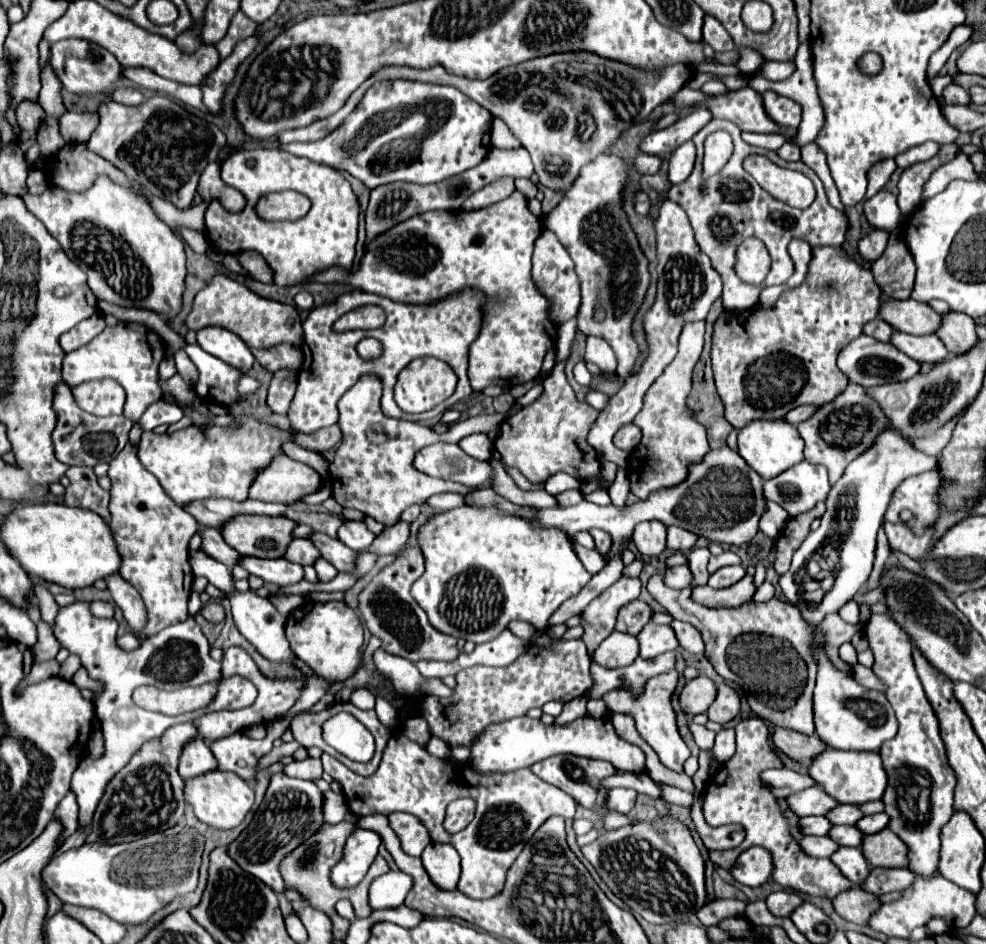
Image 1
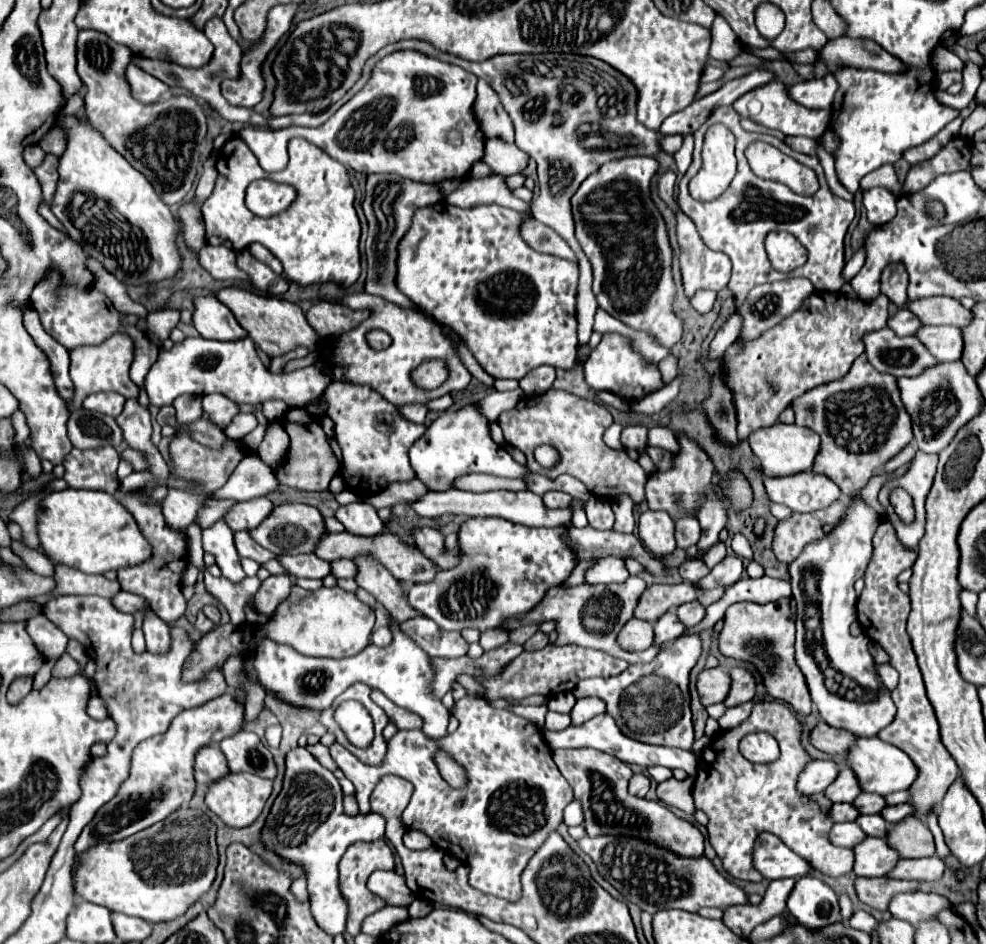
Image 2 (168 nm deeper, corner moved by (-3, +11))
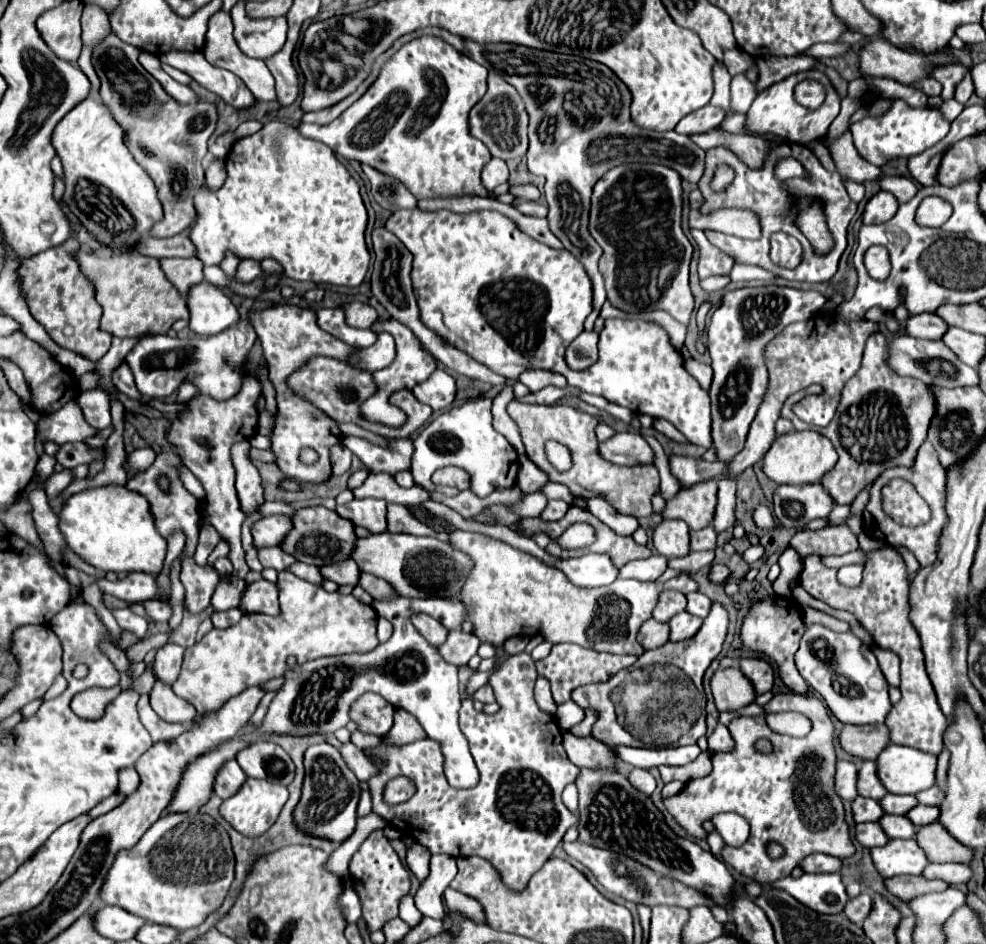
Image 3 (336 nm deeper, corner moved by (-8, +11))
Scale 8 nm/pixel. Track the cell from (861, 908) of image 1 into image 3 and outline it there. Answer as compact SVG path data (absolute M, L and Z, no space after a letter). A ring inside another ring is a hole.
M896 876L896 878L886 880L886 888L894 896L910 902L922 894L942 892L948 888L948 884L944 880L928 880L924 876Z

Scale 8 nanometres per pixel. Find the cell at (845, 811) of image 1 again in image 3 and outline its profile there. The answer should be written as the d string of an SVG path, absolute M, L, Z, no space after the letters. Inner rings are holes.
M888 794L888 796L884 796L880 800L880 804L884 806L884 810L888 814L906 814L906 812L910 812L918 804L918 800L916 800L916 796L896 796L896 794Z

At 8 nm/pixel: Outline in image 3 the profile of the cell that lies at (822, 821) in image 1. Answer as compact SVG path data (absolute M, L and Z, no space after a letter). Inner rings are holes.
M858 796L854 800L852 812L854 812L854 820L856 822L878 822L884 816L884 810L882 810L882 806L880 806L878 800L862 798L862 796Z

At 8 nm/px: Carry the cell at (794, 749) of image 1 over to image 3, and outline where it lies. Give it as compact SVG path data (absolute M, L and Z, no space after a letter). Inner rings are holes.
M886 724L872 726L844 726L840 732L840 744L852 756L862 760L876 760L878 754L888 746L890 732Z

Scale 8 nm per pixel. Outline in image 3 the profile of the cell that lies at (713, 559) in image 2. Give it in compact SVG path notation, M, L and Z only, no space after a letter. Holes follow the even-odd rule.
M690 552L684 558L668 560L668 568L680 570L680 572L686 572L692 576L694 572L700 572L702 568L710 566L712 562L714 562L714 552Z

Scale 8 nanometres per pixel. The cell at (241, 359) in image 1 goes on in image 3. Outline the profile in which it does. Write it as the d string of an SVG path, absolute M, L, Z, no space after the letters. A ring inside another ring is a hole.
M202 280L188 292L190 324L188 328L200 336L212 336L240 320L232 300L214 284Z

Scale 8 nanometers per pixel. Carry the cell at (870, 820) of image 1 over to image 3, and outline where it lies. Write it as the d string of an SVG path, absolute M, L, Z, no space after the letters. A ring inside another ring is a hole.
M918 804L914 810L910 810L906 814L908 818L912 818L912 822L916 822L916 826L926 826L926 824L932 824L940 818L940 808L936 806L922 806Z

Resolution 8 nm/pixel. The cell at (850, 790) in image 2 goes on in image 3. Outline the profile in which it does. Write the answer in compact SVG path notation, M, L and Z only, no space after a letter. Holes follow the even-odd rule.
M864 762L860 766L860 774L858 774L858 786L860 786L860 796L866 798L884 798L888 794L888 790L884 788L884 784L878 778L876 772L876 762Z

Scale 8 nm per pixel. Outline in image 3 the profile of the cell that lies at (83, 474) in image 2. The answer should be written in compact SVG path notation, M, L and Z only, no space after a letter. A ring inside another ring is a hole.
M70 442L70 444L62 444L60 450L54 454L54 458L64 468L76 468L78 464L90 464L96 458L104 458L104 452L90 450L84 442Z

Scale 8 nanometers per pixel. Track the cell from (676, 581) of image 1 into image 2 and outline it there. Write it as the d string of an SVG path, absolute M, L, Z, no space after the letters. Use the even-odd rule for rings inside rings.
M687 558L681 566L679 566L679 576L685 582L699 582L703 576L709 574L709 568L705 566L705 562L701 558Z

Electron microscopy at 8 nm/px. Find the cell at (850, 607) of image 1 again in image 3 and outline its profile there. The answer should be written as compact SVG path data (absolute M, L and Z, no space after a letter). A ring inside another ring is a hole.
M850 564L850 566L842 566L838 570L838 582L842 586L848 586L848 588L854 588L860 584L862 580L862 564Z

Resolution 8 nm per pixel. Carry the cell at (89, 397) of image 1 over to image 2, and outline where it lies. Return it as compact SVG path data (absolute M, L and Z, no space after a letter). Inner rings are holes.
M97 392L97 394L89 394L83 400L85 408L99 410L109 416L119 416L123 412L123 404L125 404L125 398L117 392Z

